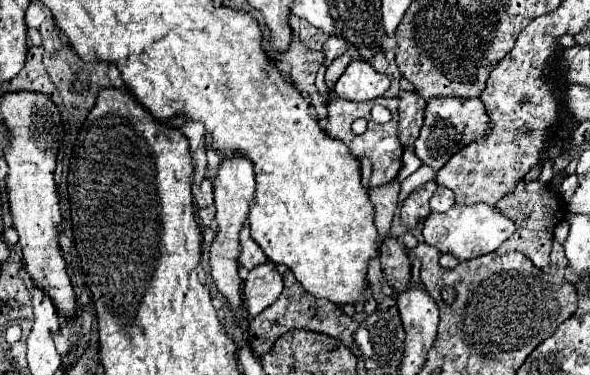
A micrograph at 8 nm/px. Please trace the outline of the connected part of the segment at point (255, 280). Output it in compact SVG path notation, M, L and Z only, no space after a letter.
M272 262L256 266L244 280L244 302L248 308L248 320L256 318L264 308L274 304L282 292L282 276Z

